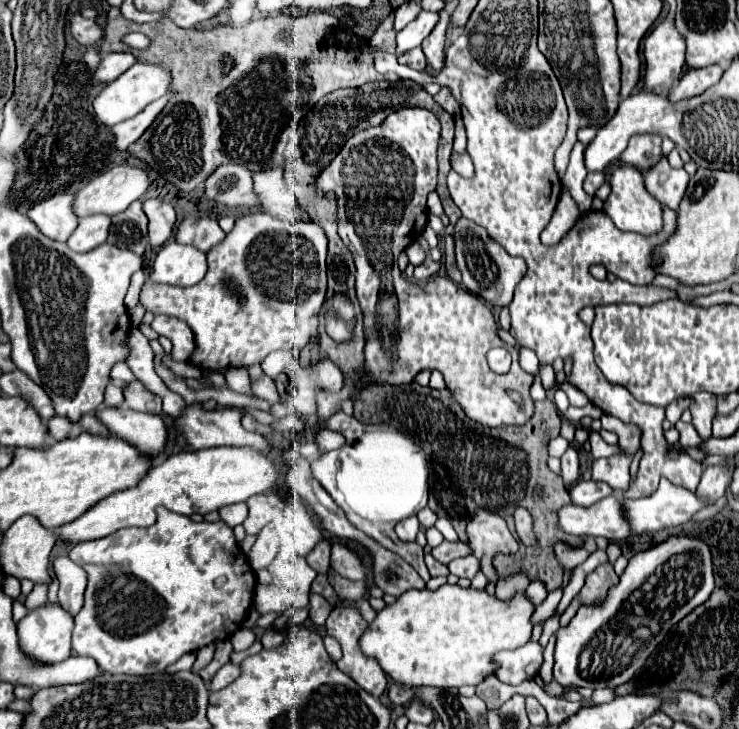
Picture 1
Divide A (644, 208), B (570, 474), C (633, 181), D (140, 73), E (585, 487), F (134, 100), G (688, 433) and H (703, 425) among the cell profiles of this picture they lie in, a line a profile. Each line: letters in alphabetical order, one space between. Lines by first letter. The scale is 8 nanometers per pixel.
A C
B
D F
E
G
H

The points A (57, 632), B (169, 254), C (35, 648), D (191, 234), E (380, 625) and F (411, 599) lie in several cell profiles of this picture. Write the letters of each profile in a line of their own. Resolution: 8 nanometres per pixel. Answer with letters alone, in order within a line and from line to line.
A C
B
D
E F

